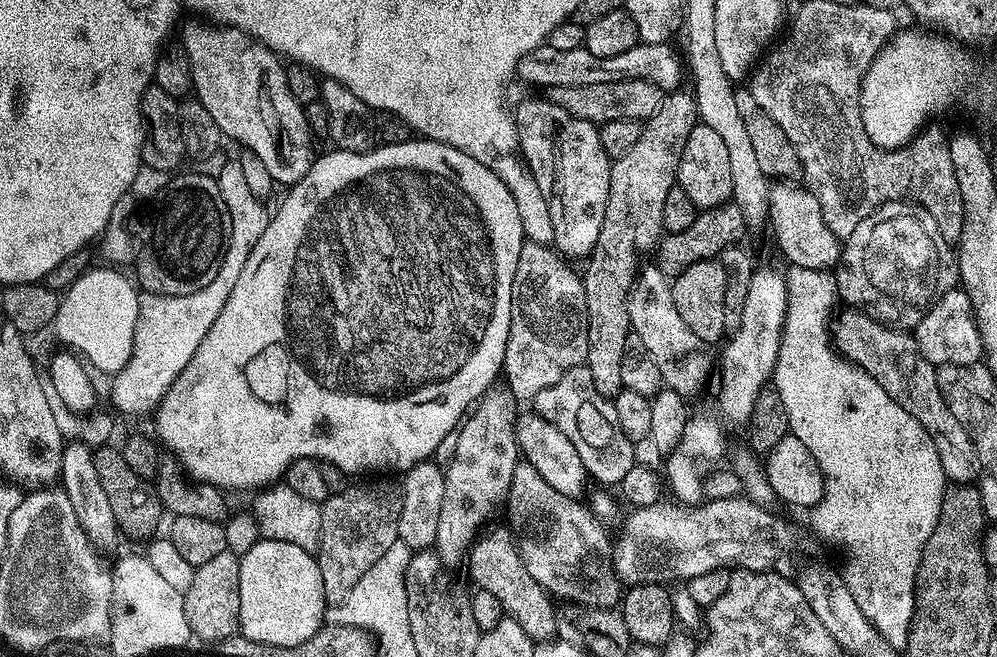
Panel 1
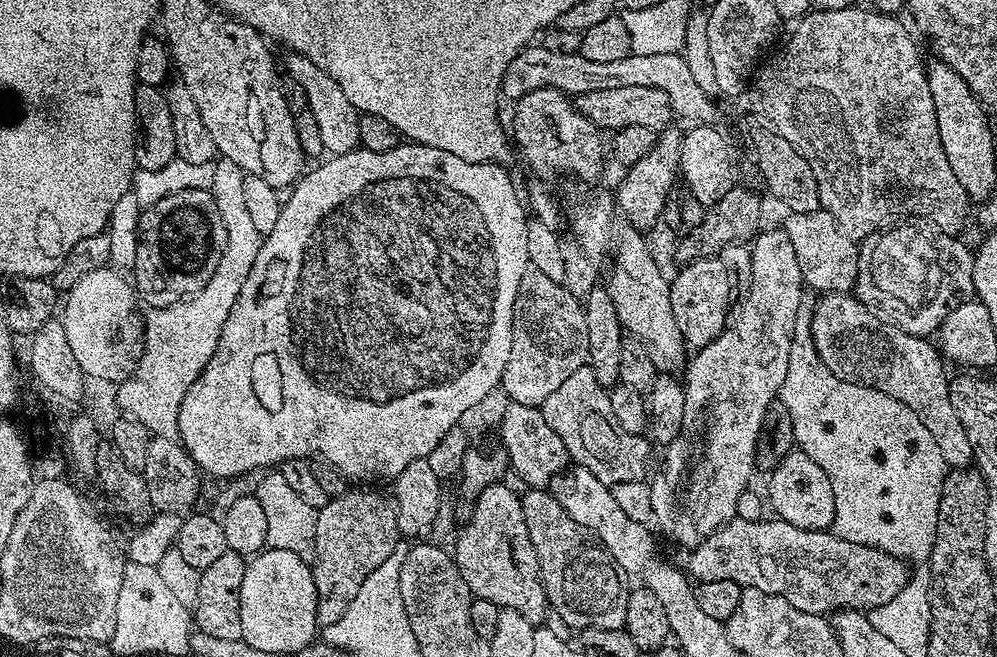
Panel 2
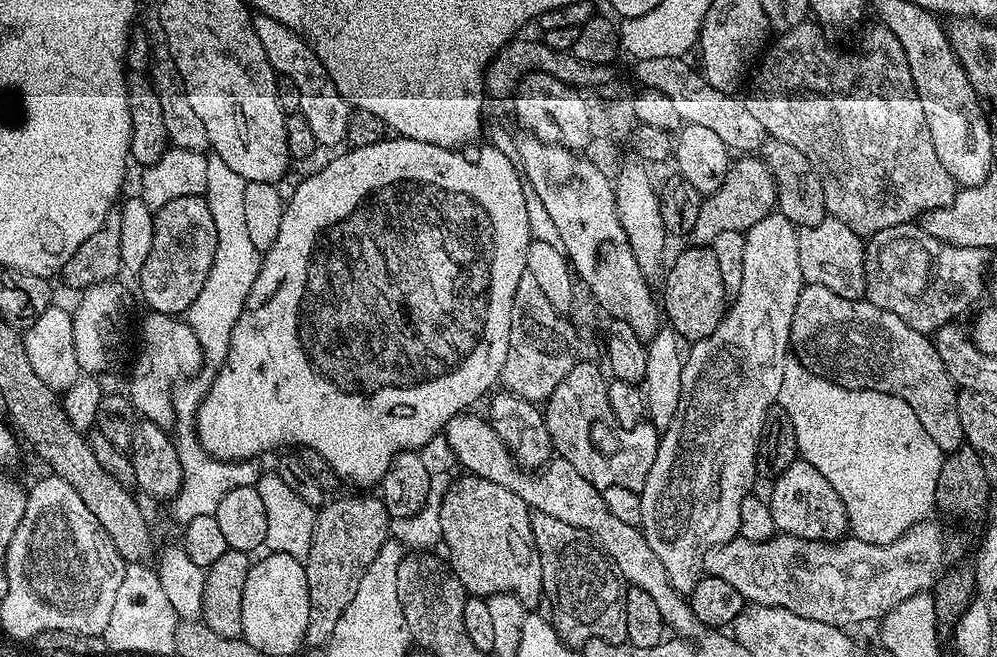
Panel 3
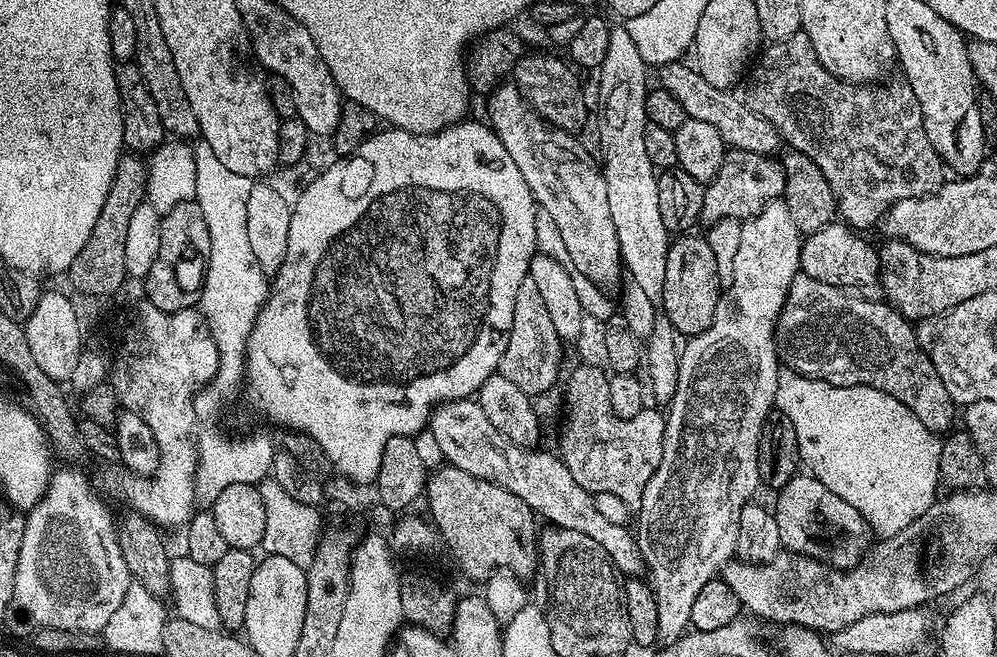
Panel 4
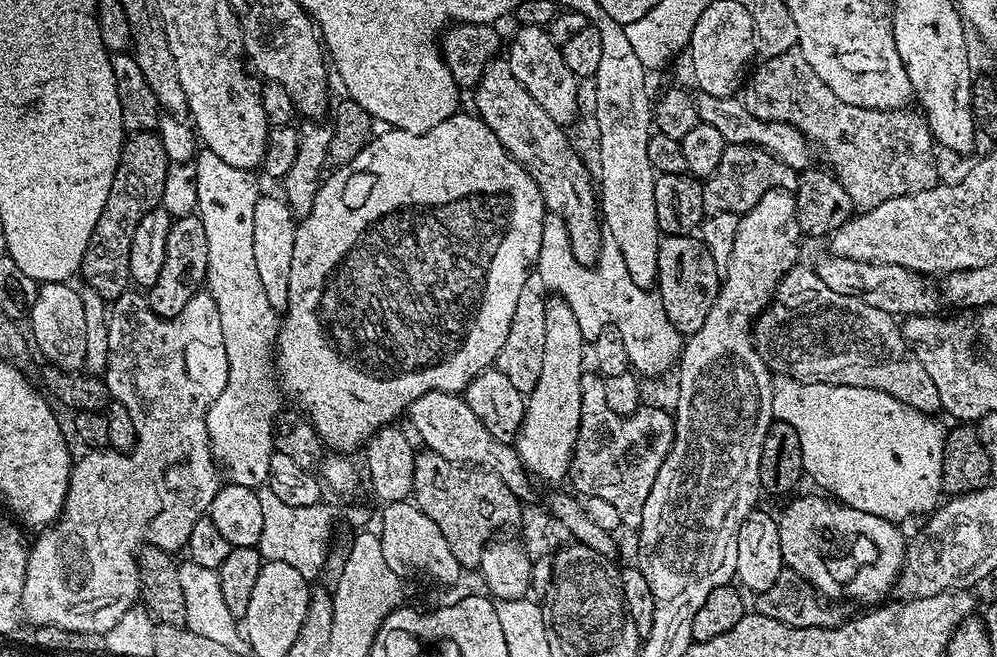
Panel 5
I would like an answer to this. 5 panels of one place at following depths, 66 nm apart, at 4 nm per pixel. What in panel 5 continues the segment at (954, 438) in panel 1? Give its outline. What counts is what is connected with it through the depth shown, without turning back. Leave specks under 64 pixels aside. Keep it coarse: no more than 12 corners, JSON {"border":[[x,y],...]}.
{"border":[[797,263],[756,317],[773,373],[941,411],[897,317]]}

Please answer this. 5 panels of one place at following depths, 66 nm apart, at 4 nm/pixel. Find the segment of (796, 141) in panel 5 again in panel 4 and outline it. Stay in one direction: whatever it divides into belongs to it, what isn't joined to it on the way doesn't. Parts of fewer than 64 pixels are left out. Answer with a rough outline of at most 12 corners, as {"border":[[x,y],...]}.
{"border":[[684,62],[658,84],[729,149],[772,156],[782,137],[731,91]]}

